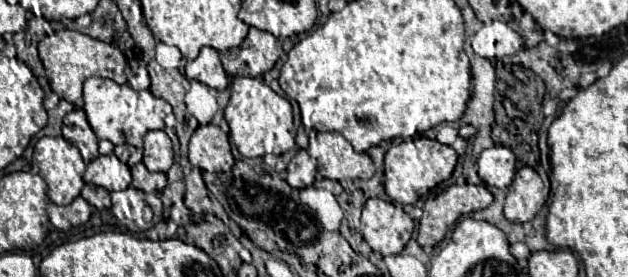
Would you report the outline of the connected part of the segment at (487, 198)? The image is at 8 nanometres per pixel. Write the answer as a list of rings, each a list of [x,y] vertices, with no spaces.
[[[450,185],[436,197],[428,197],[424,203],[424,215],[418,225],[418,243],[438,245],[458,221],[460,215],[486,209],[494,201],[492,193],[484,185]]]

